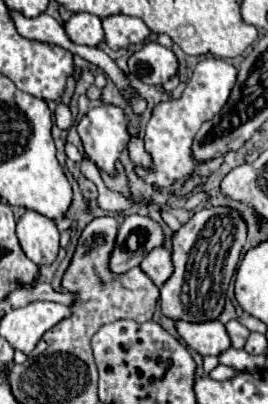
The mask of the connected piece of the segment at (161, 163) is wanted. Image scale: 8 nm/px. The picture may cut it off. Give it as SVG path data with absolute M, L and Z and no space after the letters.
M206 58L194 68L194 74L180 98L156 104L144 128L144 144L146 144L146 152L152 156L152 166L150 168L136 166L134 170L138 178L162 190L172 186L176 180L188 178L194 170L198 170L202 162L194 160L192 154L194 136L206 120L214 118L216 110L222 110L234 84L236 84L236 68L230 62L220 58Z

